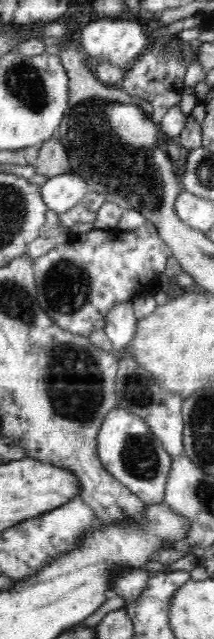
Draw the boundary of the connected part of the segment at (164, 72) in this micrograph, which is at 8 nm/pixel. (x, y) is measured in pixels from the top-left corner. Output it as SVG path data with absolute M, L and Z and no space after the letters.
M147 49L137 60L129 65L127 73L120 82L120 87L130 96L138 97L153 106L154 123L159 126L159 122L169 108L178 105L182 98L184 85L184 75L188 62L184 60L180 53L168 53L160 49Z

